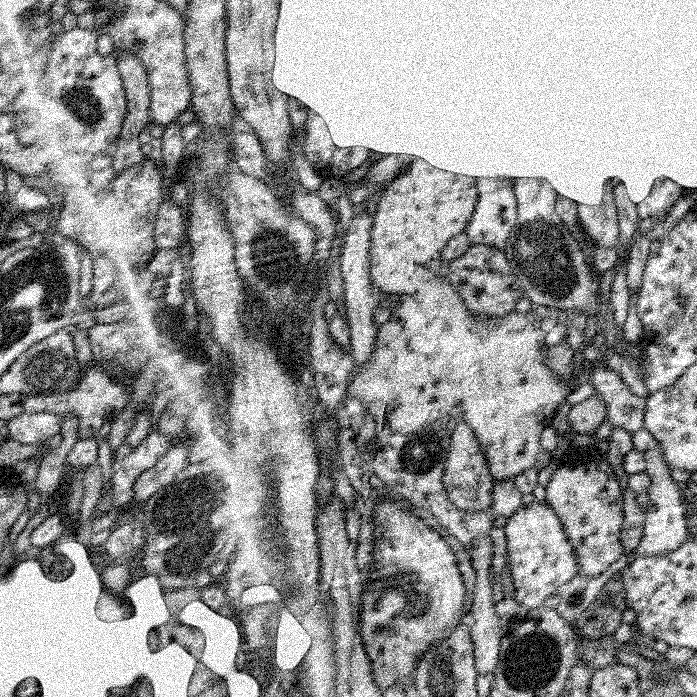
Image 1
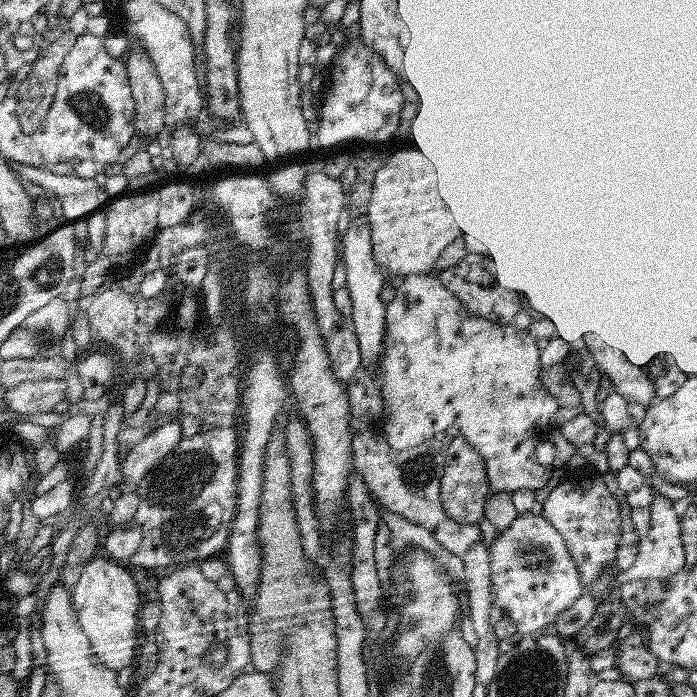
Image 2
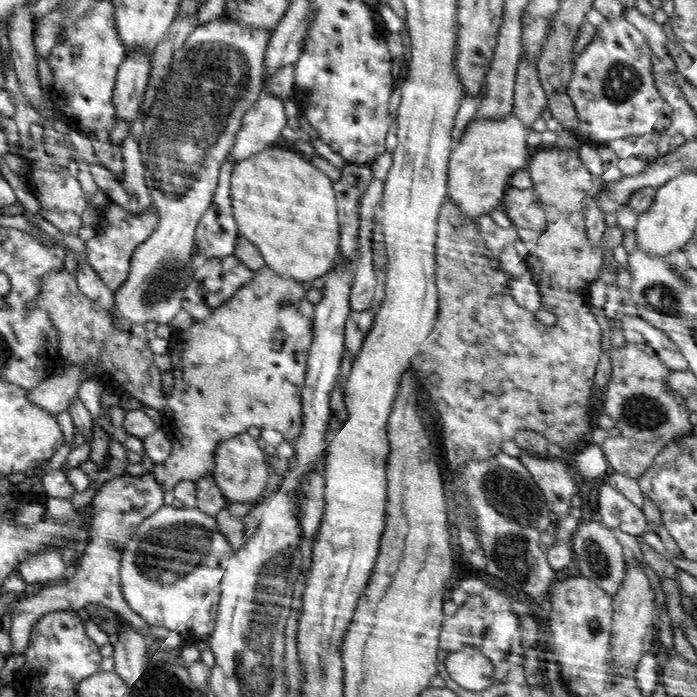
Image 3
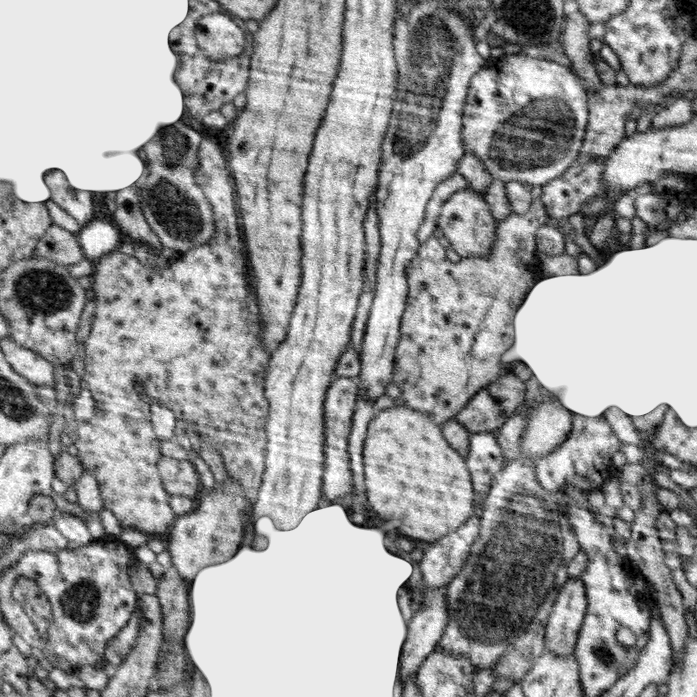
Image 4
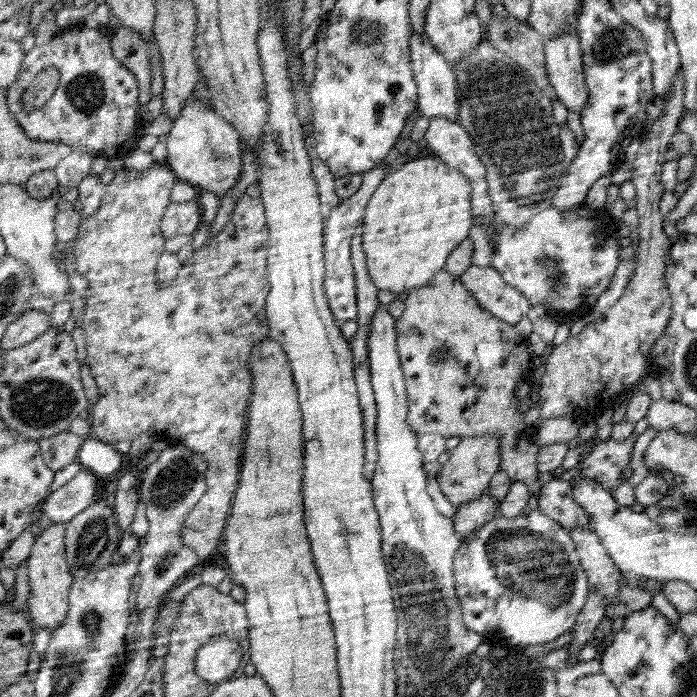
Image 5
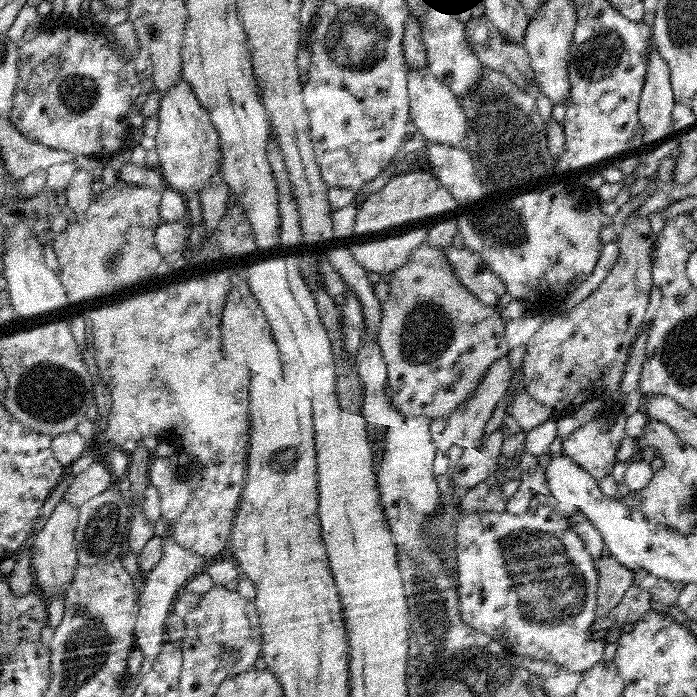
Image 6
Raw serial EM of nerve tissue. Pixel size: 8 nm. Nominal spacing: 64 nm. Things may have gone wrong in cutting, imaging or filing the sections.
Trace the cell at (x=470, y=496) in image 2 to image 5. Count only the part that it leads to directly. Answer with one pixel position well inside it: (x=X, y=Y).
(x=466, y=478)

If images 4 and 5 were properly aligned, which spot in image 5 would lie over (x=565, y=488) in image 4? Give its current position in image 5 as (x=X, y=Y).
(x=567, y=211)

